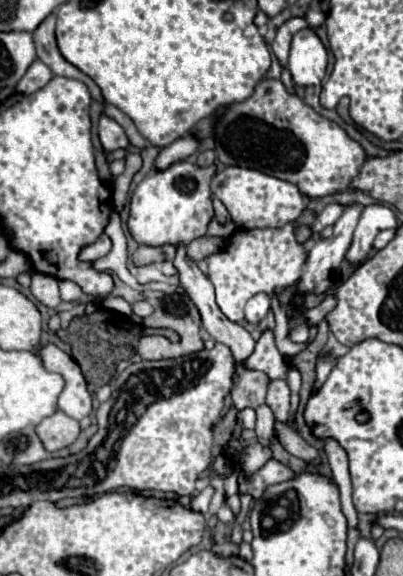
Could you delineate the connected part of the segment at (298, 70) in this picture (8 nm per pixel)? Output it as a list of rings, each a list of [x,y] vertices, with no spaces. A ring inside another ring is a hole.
[[[304,28],[296,32],[290,46],[288,66],[292,62],[292,80],[296,86],[318,86],[326,76],[328,54],[320,38]]]

